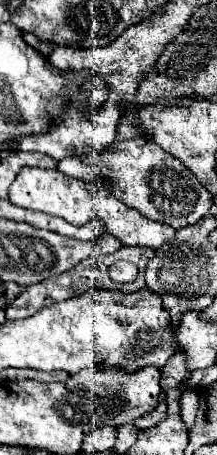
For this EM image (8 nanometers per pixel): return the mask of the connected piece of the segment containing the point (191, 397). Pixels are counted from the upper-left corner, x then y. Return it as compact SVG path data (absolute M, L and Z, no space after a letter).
M183 391L181 393L181 421L187 429L195 425L195 415L199 409L199 393L197 391Z

